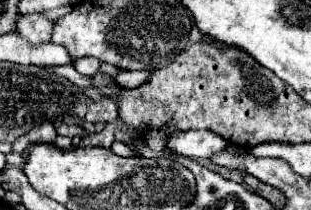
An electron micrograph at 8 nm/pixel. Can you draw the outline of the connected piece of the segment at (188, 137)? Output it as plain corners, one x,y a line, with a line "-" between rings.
187,130
187,132
175,134
167,142
169,150
195,160
211,158
213,154
219,154
221,150
225,150
225,146
227,142
219,134
213,134
209,130

